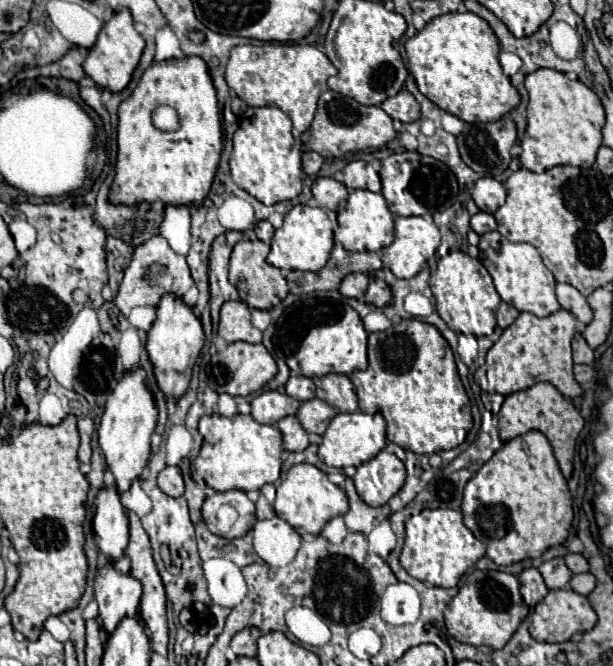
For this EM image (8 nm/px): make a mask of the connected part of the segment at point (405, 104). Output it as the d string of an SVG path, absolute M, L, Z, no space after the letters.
M400 90L396 96L388 98L384 104L382 104L382 110L398 120L398 122L416 122L420 120L420 104L416 102L416 98L408 92L408 90Z

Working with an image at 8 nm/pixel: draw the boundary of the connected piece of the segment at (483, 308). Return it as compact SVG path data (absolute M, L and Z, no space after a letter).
M450 252L438 260L436 274L430 280L432 294L436 298L436 310L442 320L454 330L472 336L490 336L496 328L496 310L500 306L500 296L494 288L492 276L482 266L478 258L470 258L464 252Z

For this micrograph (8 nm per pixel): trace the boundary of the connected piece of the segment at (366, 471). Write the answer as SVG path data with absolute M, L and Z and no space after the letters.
M382 450L372 460L358 466L354 476L356 490L368 506L384 506L398 494L406 480L406 468L392 452Z

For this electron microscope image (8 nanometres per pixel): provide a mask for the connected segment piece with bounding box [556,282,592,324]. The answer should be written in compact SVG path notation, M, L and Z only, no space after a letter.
M558 282L556 284L556 298L558 298L560 306L564 310L570 310L582 324L588 324L592 320L592 310L590 310L586 298L574 286Z

